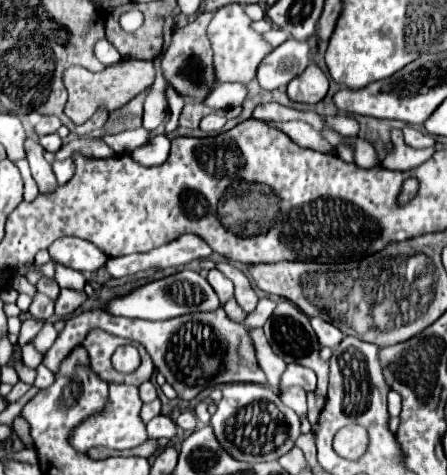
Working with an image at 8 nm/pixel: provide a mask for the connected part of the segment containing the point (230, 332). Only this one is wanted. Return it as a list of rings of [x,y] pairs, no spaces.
[[[260,298],[254,312],[246,316],[242,324],[232,322],[222,308],[212,312],[194,312],[184,314],[178,318],[170,318],[164,322],[150,322],[150,320],[130,320],[130,318],[118,318],[110,316],[104,310],[88,310],[78,316],[70,316],[66,320],[66,328],[58,334],[52,348],[44,354],[44,366],[50,368],[54,374],[58,374],[58,368],[62,360],[68,358],[68,354],[78,348],[86,334],[94,328],[106,330],[114,336],[136,340],[140,342],[146,352],[150,354],[154,366],[160,374],[164,374],[166,382],[178,392],[180,400],[192,400],[196,398],[204,388],[210,388],[214,384],[230,384],[230,382],[254,382],[254,384],[266,384],[266,376],[260,370],[252,342],[248,338],[248,328],[264,326],[264,322],[274,312],[276,302],[270,298]]]

